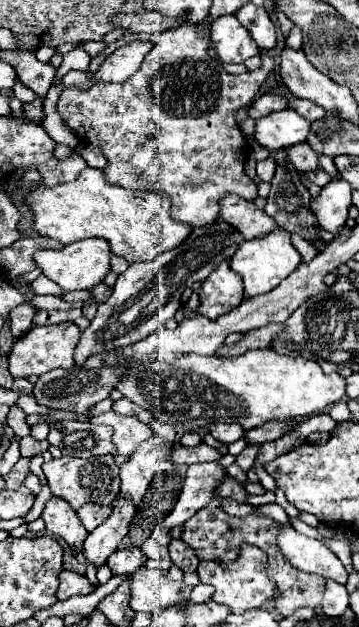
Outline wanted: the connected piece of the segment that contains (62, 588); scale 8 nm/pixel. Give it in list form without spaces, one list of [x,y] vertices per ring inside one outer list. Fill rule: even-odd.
[[[63,570],[59,574],[59,586],[57,586],[59,600],[67,600],[77,594],[89,594],[91,590],[95,590],[95,586],[91,586],[85,576],[75,574],[75,572],[67,572],[67,570]]]

